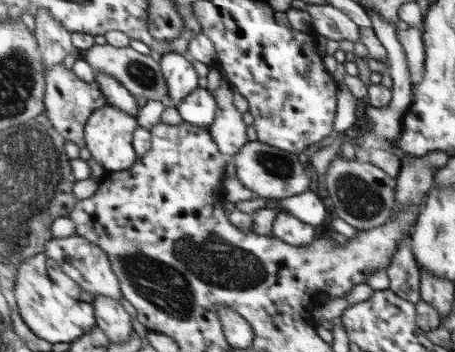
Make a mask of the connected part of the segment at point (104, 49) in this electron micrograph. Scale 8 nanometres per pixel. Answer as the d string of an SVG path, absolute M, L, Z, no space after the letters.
M95 44L86 51L84 57L97 73L106 73L119 80L136 98L145 97L147 100L154 99L162 101L165 105L171 104L171 97L168 94L168 80L165 79L164 71L160 62L155 61L151 55L143 55L130 46L126 48L113 47L113 45Z

